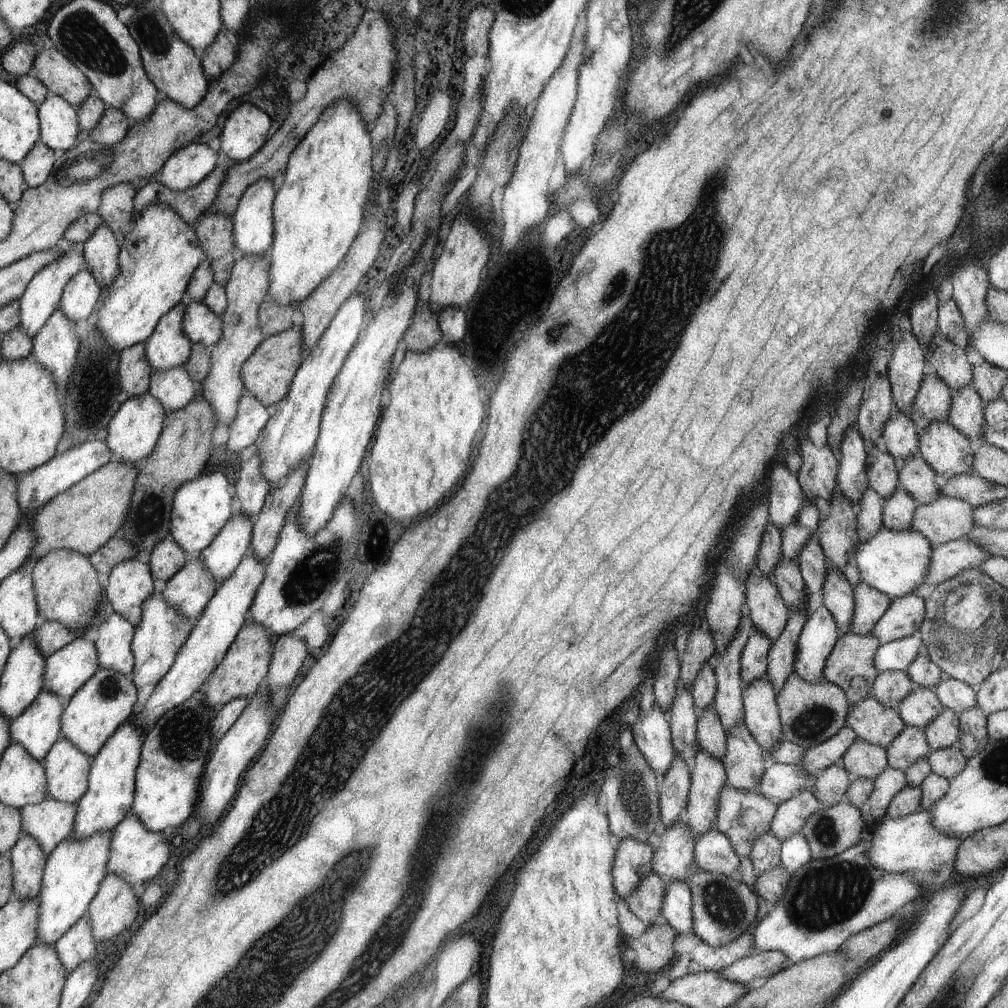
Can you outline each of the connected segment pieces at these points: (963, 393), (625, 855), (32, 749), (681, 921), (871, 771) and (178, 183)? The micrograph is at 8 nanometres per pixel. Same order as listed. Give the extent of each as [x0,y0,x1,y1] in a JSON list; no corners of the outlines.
[[949,386,987,444],[612,837,655,899],[12,690,66,761],[661,880,693,934],[842,736,890,780],[158,142,218,192]]

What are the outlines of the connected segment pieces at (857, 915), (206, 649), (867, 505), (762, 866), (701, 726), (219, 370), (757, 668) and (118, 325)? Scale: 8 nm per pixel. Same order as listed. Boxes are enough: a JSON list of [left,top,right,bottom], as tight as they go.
[[753,841,922,962],[132,549,268,732],[854,488,885,542],[750,832,782,873],[697,708,727,761],[198,256,271,425],[741,630,772,687],[94,204,206,350]]

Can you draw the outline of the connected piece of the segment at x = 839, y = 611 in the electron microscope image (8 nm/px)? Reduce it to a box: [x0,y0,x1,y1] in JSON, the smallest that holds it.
[821,563,855,632]

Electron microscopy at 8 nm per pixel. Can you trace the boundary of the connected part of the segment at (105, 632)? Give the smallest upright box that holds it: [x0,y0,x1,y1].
[94,612,136,675]

